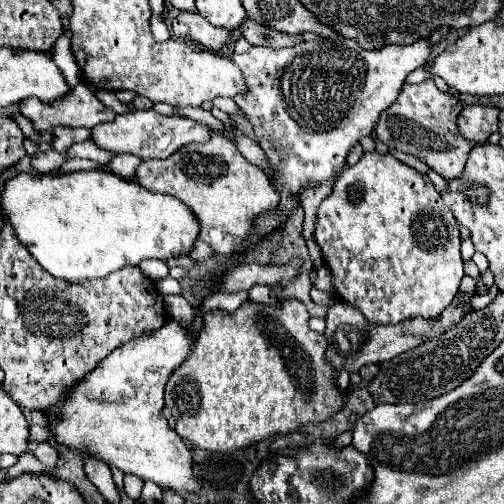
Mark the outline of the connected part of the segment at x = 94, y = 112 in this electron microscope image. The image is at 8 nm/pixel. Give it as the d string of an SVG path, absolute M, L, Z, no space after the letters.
M78 84L74 88L74 92L70 92L68 96L64 96L64 100L56 100L52 104L40 104L40 100L24 100L24 102L20 102L20 114L32 122L32 126L34 126L34 130L38 134L52 132L56 126L70 126L70 128L84 126L84 128L94 128L94 126L98 126L102 122L112 122L116 118L114 110L106 108L94 96L94 92L88 86L84 86L84 84Z

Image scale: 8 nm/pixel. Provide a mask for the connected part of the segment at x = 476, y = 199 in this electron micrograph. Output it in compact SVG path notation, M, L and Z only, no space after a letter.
M478 184L468 186L466 196L468 196L470 204L488 204L488 188L484 188L484 186L478 186Z

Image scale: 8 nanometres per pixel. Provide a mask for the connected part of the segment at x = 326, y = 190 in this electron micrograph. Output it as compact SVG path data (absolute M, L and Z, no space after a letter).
M330 180L328 184L322 184L318 188L308 188L306 192L302 192L302 208L304 208L304 224L302 224L304 230L302 230L302 238L304 240L308 240L314 234L318 206L332 192L332 184L334 184L334 180Z

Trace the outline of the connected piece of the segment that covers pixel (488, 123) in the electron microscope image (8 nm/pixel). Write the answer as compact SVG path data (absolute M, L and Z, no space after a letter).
M464 106L458 116L460 134L468 142L484 144L488 142L490 134L498 130L498 108L494 106Z

